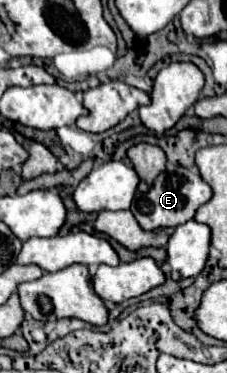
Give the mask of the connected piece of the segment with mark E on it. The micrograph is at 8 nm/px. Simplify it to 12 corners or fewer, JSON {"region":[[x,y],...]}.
{"region":[[195,170],[161,172],[131,212],[145,230],[179,226],[211,200]]}

